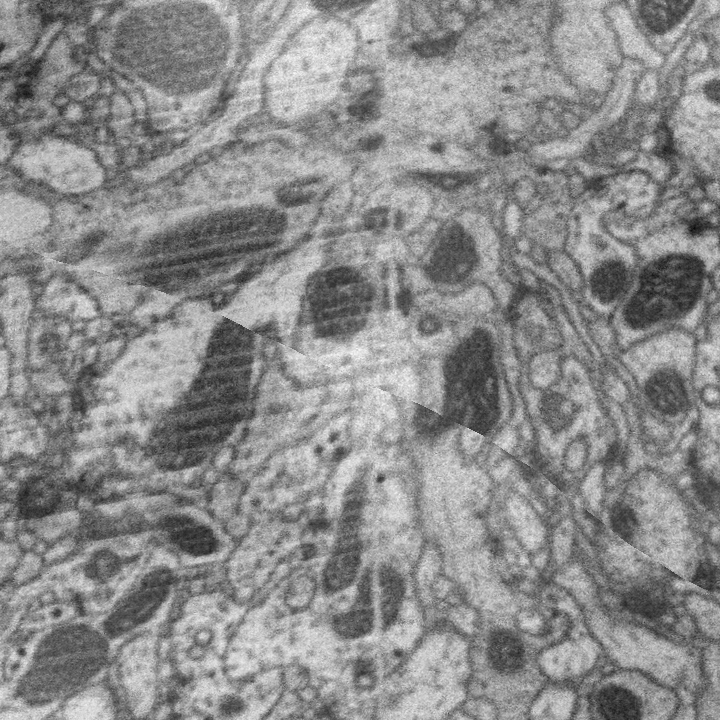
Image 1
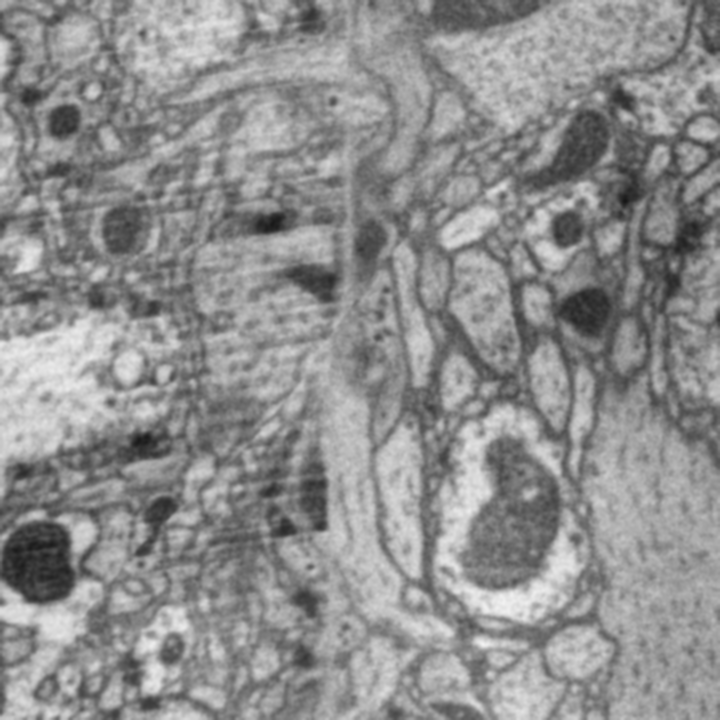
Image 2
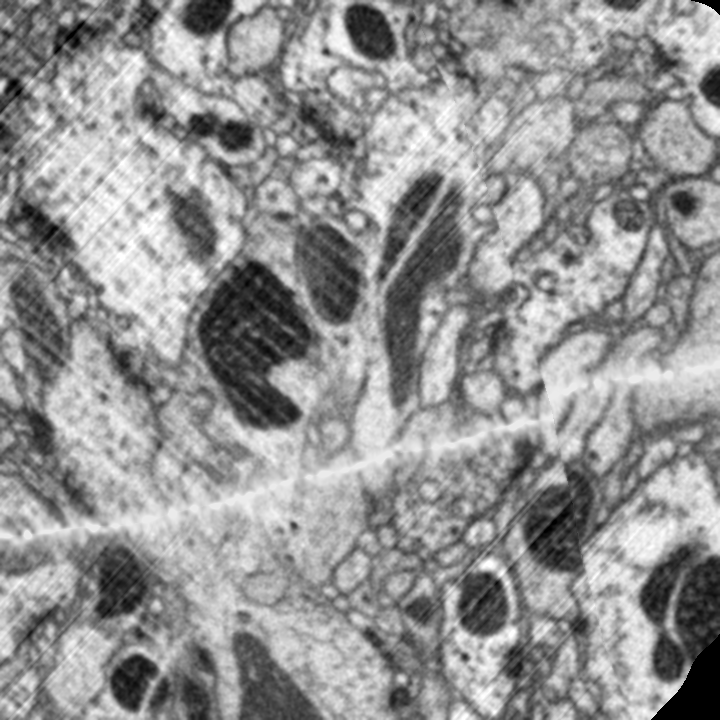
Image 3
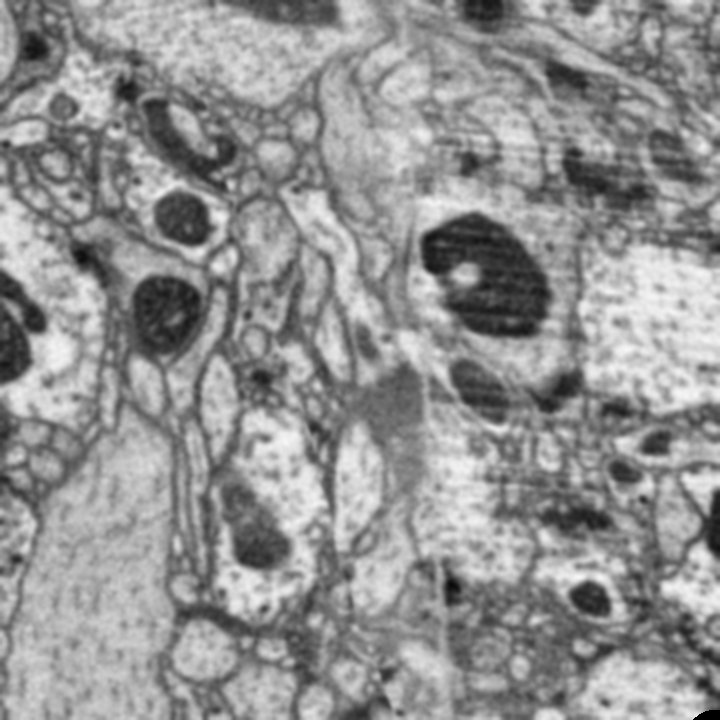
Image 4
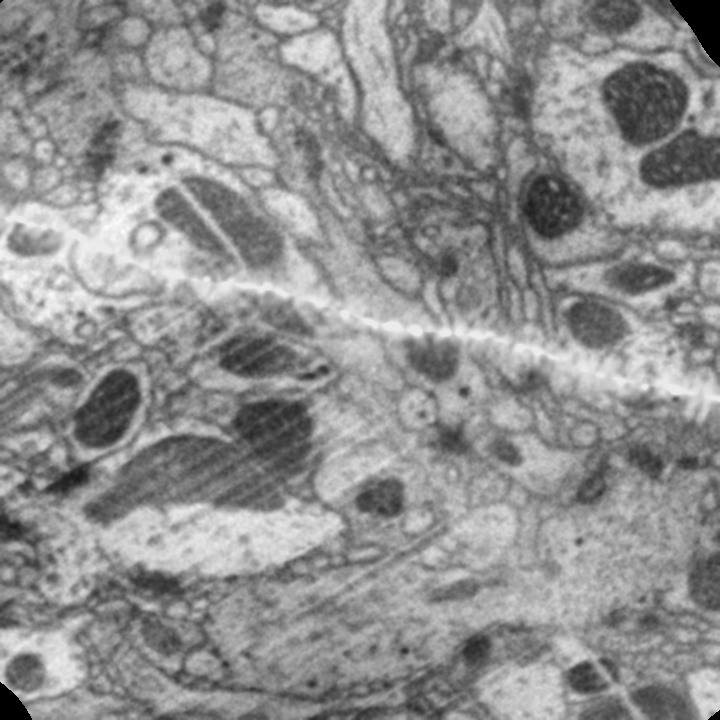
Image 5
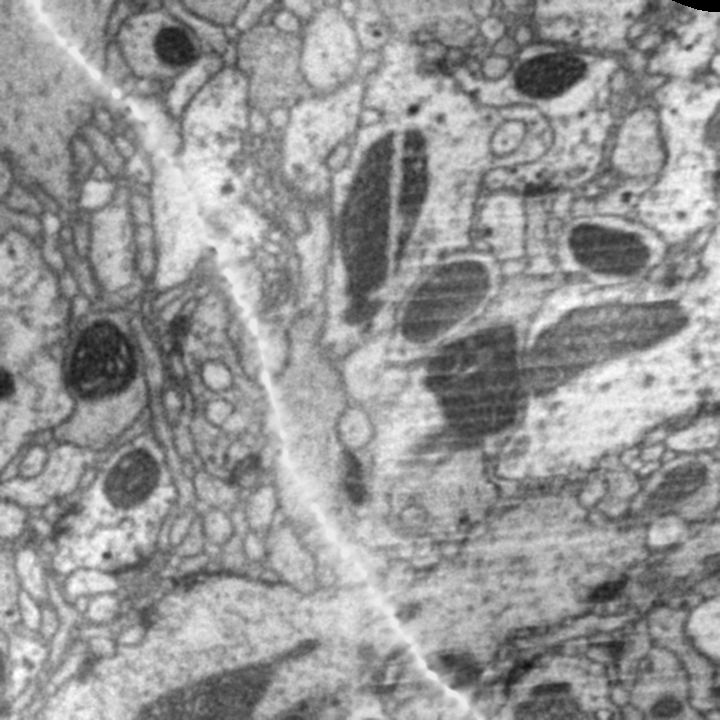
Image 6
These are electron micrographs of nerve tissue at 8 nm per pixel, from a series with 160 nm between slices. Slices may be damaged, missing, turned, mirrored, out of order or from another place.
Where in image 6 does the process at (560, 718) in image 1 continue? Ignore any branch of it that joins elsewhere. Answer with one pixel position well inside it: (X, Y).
(205, 68)

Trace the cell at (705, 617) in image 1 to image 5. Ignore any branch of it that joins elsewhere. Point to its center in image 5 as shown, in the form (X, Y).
(435, 5)

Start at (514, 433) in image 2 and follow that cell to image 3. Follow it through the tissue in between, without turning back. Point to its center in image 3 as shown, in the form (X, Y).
(587, 277)

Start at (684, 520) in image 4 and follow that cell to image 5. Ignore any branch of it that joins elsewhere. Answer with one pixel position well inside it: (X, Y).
(6, 344)

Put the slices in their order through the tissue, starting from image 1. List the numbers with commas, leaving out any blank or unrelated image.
1, 5, 6, 3, 4, 2

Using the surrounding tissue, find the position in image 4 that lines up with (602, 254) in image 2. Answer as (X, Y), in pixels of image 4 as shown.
(152, 246)

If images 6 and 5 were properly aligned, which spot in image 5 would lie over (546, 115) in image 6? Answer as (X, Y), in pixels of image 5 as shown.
(72, 268)

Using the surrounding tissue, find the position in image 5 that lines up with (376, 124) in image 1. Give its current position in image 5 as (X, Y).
(523, 595)

